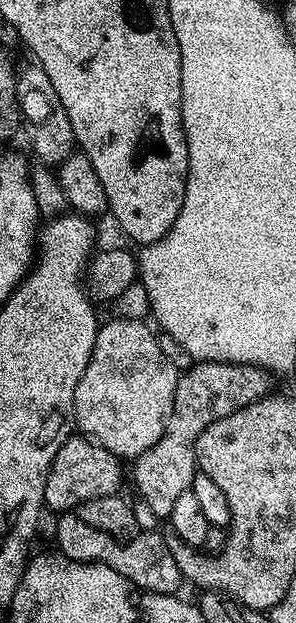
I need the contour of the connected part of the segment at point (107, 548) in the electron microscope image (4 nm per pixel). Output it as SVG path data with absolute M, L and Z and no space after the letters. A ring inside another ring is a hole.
M69 511L56 518L55 548L63 557L69 557L91 565L105 565L110 571L118 571L130 583L148 593L175 594L182 578L178 571L176 558L172 556L169 542L159 537L156 531L140 531L135 537L121 539L106 535L106 531L98 531L98 527L90 527L90 523L82 523L75 512Z

